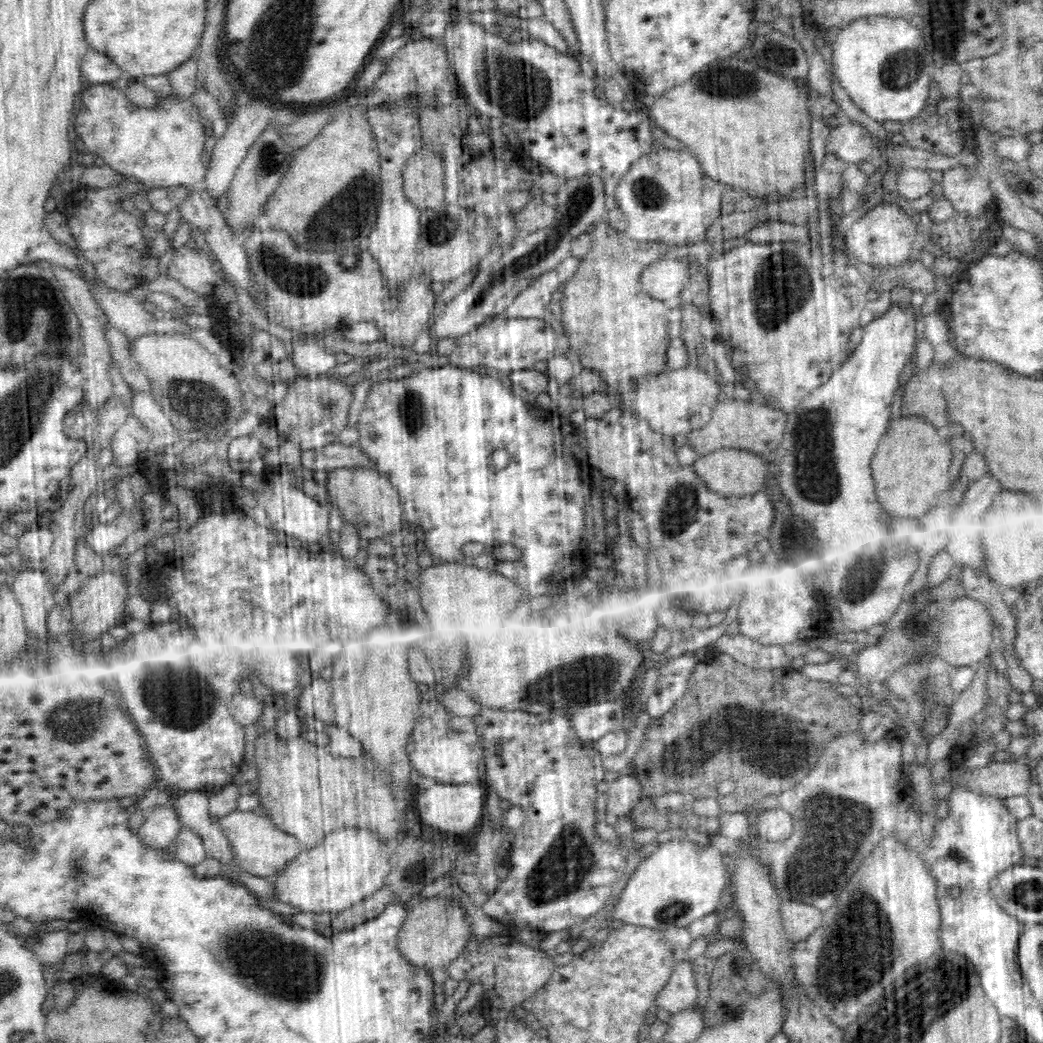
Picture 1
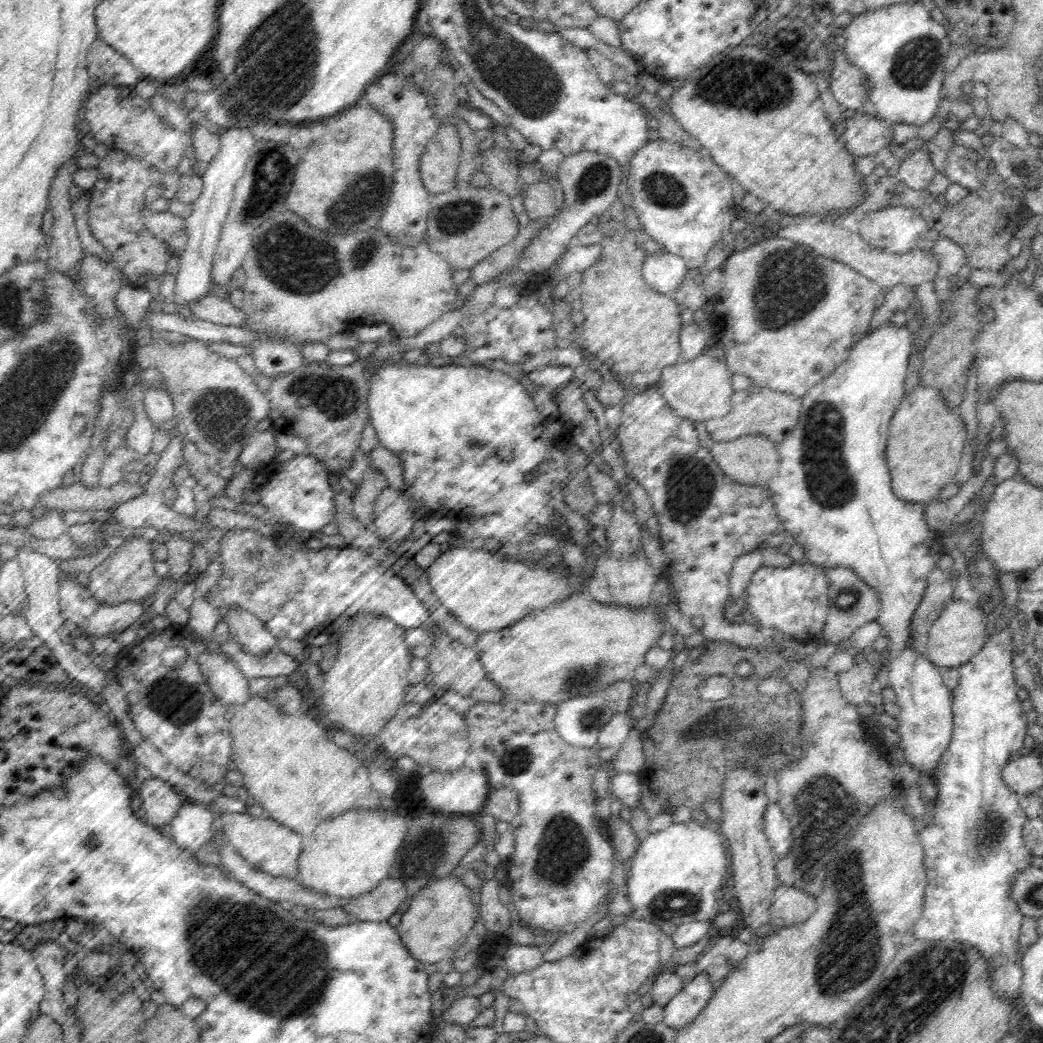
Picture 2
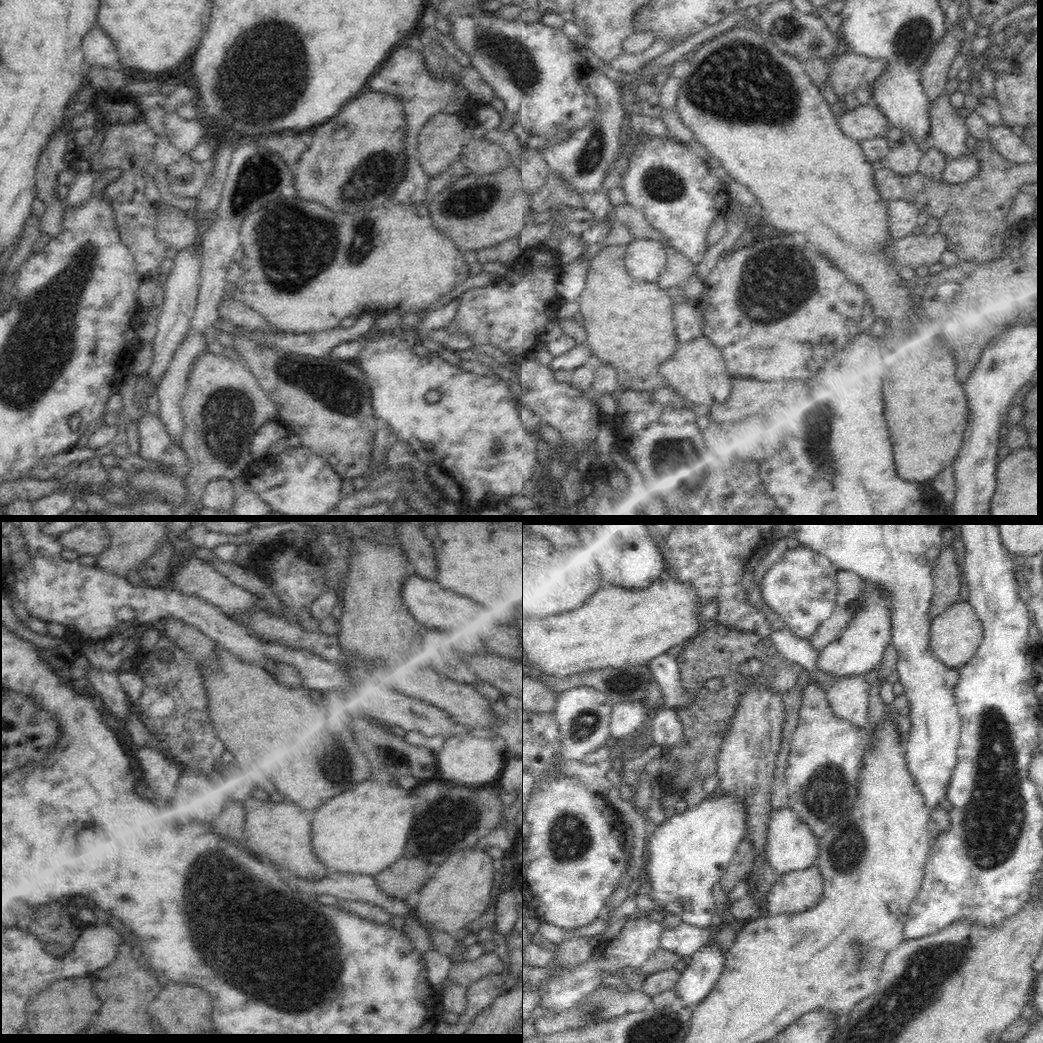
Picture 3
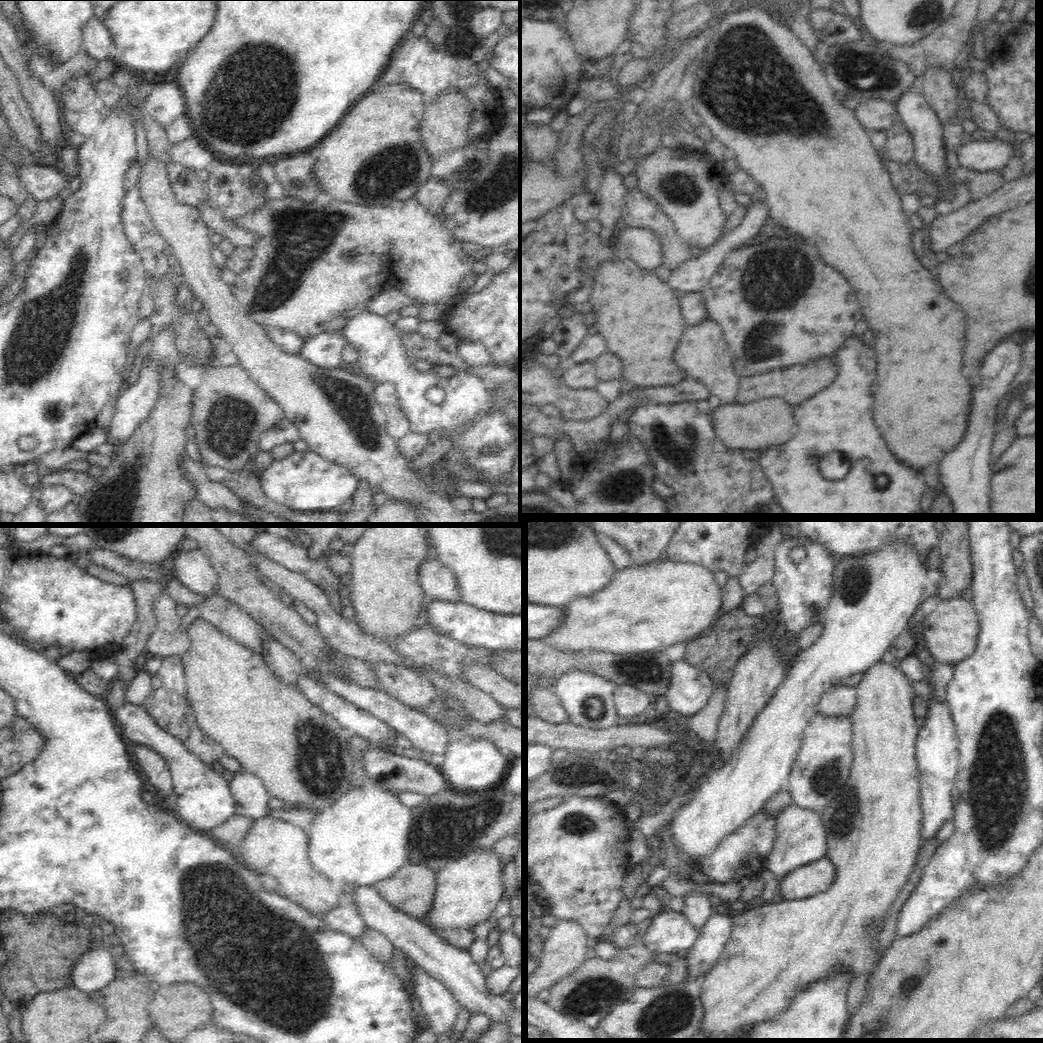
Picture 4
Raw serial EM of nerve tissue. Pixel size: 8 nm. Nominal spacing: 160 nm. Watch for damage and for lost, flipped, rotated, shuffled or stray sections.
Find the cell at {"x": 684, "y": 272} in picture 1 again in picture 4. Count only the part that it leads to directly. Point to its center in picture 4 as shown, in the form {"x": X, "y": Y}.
{"x": 641, "y": 246}

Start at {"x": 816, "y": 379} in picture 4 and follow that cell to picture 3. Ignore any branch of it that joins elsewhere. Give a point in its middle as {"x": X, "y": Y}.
{"x": 777, "y": 404}

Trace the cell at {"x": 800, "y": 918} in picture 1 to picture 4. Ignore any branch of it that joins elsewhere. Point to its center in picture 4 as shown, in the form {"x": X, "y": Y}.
{"x": 815, "y": 878}

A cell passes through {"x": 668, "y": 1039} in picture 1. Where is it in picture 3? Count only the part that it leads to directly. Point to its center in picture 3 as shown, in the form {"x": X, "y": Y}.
{"x": 704, "y": 970}

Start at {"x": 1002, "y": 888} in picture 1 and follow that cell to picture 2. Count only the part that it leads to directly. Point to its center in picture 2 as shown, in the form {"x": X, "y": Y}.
{"x": 1036, "y": 891}

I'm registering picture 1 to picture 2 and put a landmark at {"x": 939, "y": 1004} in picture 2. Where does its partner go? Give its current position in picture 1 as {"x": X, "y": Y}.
{"x": 946, "y": 1003}

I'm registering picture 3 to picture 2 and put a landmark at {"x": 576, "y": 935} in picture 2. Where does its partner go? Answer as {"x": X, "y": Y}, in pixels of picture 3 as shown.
{"x": 581, "y": 935}

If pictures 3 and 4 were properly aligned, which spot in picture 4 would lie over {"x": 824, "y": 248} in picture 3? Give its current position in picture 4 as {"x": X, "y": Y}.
{"x": 827, "y": 244}

